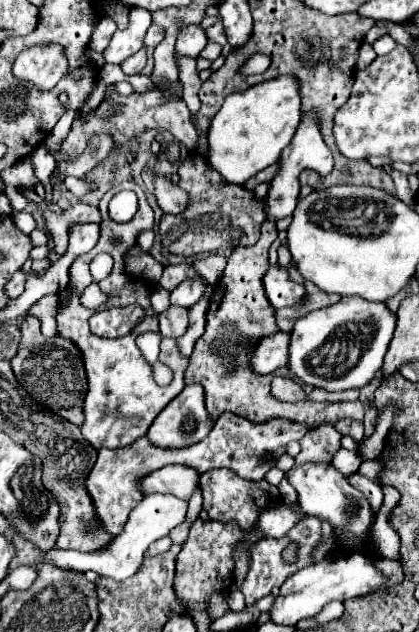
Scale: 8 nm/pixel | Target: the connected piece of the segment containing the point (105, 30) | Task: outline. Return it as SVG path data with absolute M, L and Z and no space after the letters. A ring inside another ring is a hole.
M102 17L100 23L96 25L94 33L92 33L90 47L92 47L94 51L102 53L102 51L108 47L108 43L110 43L110 39L112 39L112 35L114 35L116 29L118 29L118 27L116 27L116 23L114 23L110 17Z

